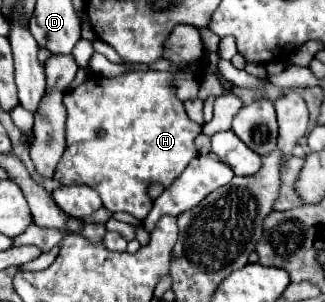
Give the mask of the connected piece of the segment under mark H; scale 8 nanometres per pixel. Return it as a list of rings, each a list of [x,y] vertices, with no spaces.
[[[129,71],[111,79],[89,75],[85,83],[69,91],[63,99],[67,107],[67,149],[57,165],[55,179],[61,185],[89,185],[101,195],[109,211],[127,211],[135,219],[145,219],[153,207],[149,185],[161,183],[167,189],[197,155],[193,141],[201,133],[201,125],[187,117],[171,79],[173,75],[163,71]]]

